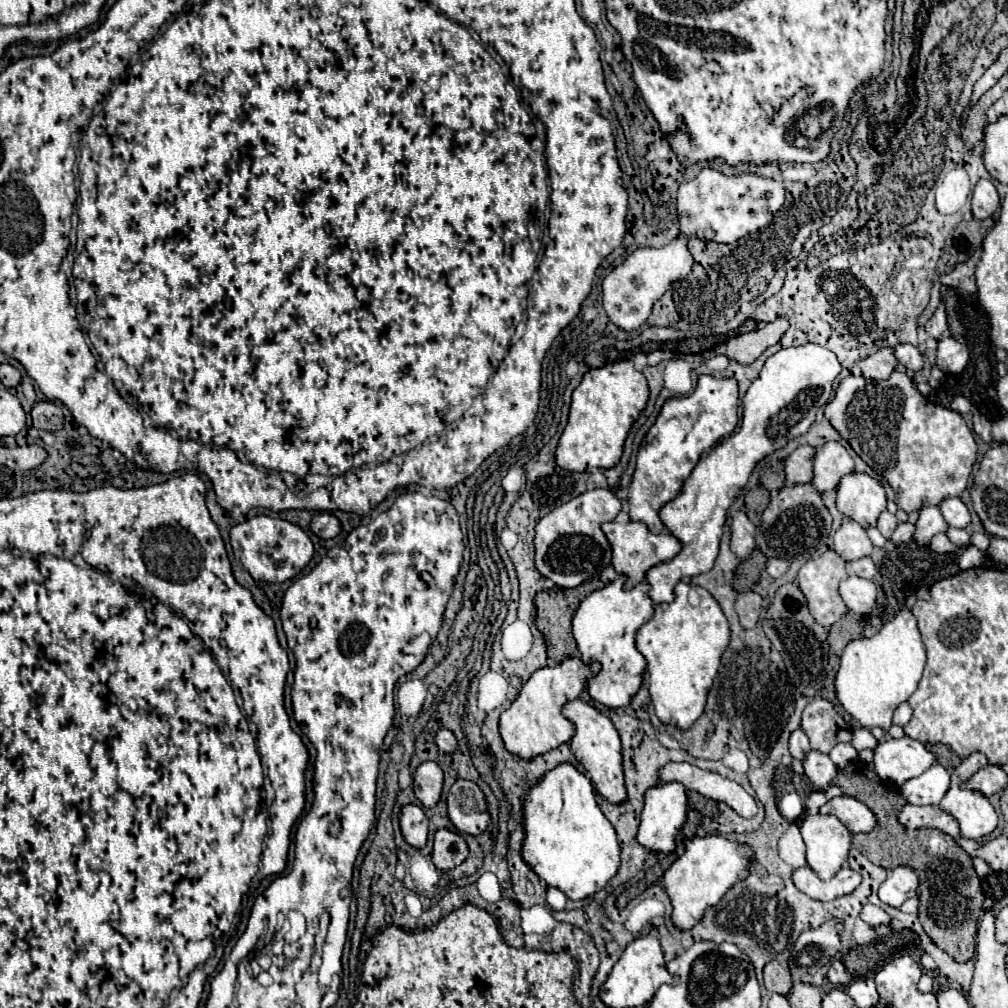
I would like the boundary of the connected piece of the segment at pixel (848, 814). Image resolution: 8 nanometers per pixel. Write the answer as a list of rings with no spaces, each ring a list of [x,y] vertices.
[[[836,796],[828,800],[820,812],[834,814],[852,834],[870,832],[876,826],[876,818],[870,808],[852,796]]]

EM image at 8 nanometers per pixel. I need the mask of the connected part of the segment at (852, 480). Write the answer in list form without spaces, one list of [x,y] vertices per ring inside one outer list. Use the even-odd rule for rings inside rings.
[[[850,472],[842,476],[838,484],[836,506],[846,518],[856,520],[862,528],[876,526],[878,514],[886,508],[884,486],[864,472]]]

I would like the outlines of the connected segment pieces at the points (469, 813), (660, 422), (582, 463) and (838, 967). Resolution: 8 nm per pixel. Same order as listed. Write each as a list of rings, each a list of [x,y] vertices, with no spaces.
[[[456,780],[446,796],[446,804],[448,804],[448,818],[462,834],[478,836],[480,832],[486,830],[490,816],[486,812],[484,794],[474,782]]]
[[[708,374],[698,376],[692,394],[672,396],[664,402],[656,422],[642,438],[636,470],[628,486],[628,518],[644,522],[652,534],[662,532],[658,508],[670,502],[690,476],[702,452],[710,450],[720,438],[730,436],[738,424],[738,384],[736,378],[714,378]]]
[[[616,360],[616,362],[610,362],[602,368],[588,370],[572,394],[568,424],[566,424],[566,428],[558,440],[558,446],[556,446],[556,464],[560,464],[560,468],[572,470],[572,472],[584,472],[588,466],[594,466],[594,468],[616,466],[622,456],[622,446],[628,436],[628,430],[632,428],[632,422],[644,410],[646,400],[648,400],[646,378],[642,372],[638,372],[634,368],[634,364],[630,360]]]
[[[832,960],[832,964],[830,964],[830,970],[828,970],[828,980],[832,982],[832,984],[842,984],[842,986],[846,986],[848,982],[850,982],[850,974],[848,974],[848,970],[844,968],[844,964],[840,962],[840,960]]]

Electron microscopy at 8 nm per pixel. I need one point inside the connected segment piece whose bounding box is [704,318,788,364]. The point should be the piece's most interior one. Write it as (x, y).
(745, 348)

